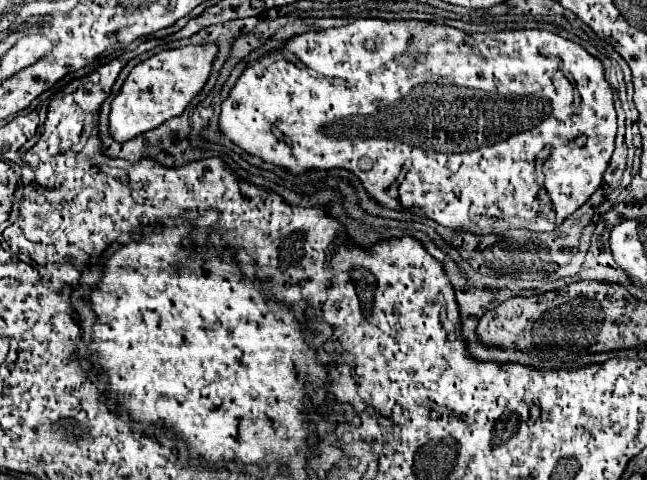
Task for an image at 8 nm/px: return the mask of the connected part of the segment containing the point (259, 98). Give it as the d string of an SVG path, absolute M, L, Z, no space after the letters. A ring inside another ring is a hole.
M355 20L349 26L343 28L331 28L331 30L347 30L345 34L351 36L351 56L357 56L359 44L359 78L353 70L351 78L339 80L339 78L323 78L321 74L309 72L309 68L301 68L301 60L297 60L287 48L279 50L275 54L263 56L257 62L249 64L243 72L243 76L237 80L237 84L231 88L229 98L223 102L223 112L219 126L227 138L237 142L243 150L249 154L255 154L263 158L265 162L273 162L279 166L285 166L287 170L299 174L309 168L347 168L355 176L361 178L367 192L383 206L387 208L413 208L425 210L425 216L449 226L449 228L465 228L469 232L479 234L503 234L511 228L527 228L533 232L553 232L571 212L575 212L579 206L587 202L587 198L601 186L603 172L609 166L615 134L617 134L617 116L613 108L613 94L611 88L603 76L603 64L593 58L587 50L583 50L579 44L569 42L557 34L543 32L543 30L523 30L523 32L495 32L495 34L465 34L461 30L443 26L443 24L427 24L427 22L403 22L403 20ZM549 148L549 158L545 162L553 162L553 186L545 186L549 198L551 198L551 212L545 216L539 210L537 200L537 176L535 176L535 158L537 154Z

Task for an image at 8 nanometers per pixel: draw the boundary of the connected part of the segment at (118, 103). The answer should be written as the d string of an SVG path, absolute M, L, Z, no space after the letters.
M217 44L203 46L181 46L173 50L163 50L143 62L139 62L121 86L121 94L111 104L109 126L119 142L125 142L137 134L153 130L163 122L181 116L191 100L205 88L213 60L219 54Z

